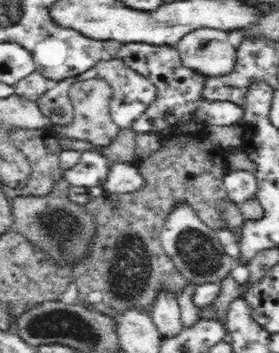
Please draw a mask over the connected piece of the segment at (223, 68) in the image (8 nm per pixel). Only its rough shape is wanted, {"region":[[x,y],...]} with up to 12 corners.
{"region":[[195,28],[178,41],[183,68],[205,81],[229,76],[229,31]]}

